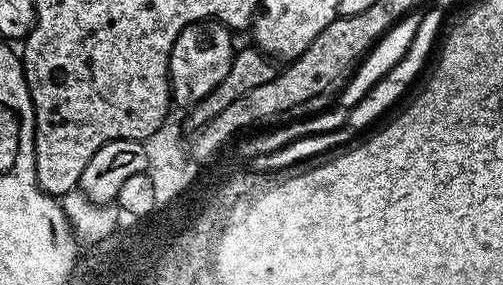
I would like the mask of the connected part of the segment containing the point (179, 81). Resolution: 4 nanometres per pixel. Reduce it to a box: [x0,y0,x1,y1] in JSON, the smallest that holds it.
[168,20,234,108]

